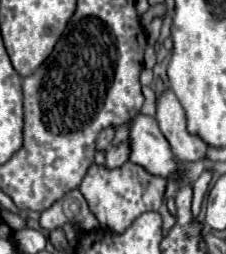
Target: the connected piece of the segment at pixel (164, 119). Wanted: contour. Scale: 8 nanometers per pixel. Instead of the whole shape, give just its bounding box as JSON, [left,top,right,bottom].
[157,89,207,161]

